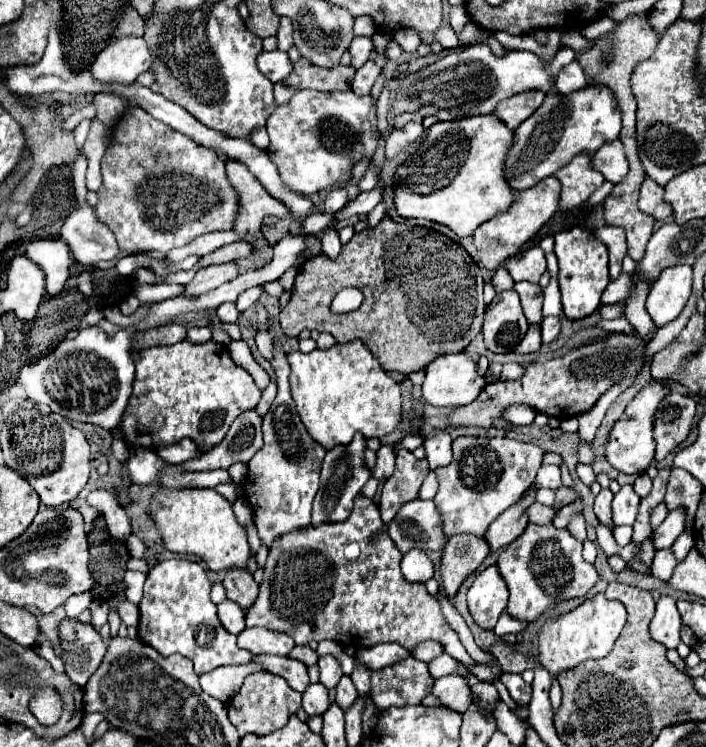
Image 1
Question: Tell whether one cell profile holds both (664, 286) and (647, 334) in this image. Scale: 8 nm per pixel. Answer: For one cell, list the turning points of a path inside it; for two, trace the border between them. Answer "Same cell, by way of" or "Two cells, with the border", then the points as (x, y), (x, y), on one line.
Two cells, with the border (650, 286), (645, 307), (648, 311), (648, 314), (650, 315), (650, 318), (652, 318), (654, 324), (656, 324), (657, 328)

